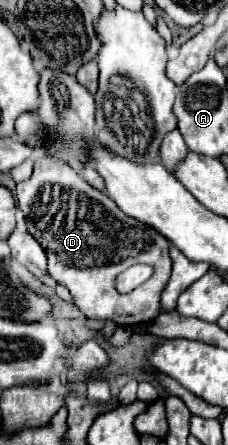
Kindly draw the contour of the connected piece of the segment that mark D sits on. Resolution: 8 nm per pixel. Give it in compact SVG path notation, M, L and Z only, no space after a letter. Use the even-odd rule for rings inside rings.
M46 155L36 159L32 177L16 185L16 201L20 211L26 213L28 231L48 255L50 277L68 287L82 315L134 327L160 313L160 293L170 279L172 261L168 257L170 243L156 235L152 227L124 215L108 195L90 187L74 167L56 163ZM136 263L152 265L154 275L136 291L120 293L114 275Z

